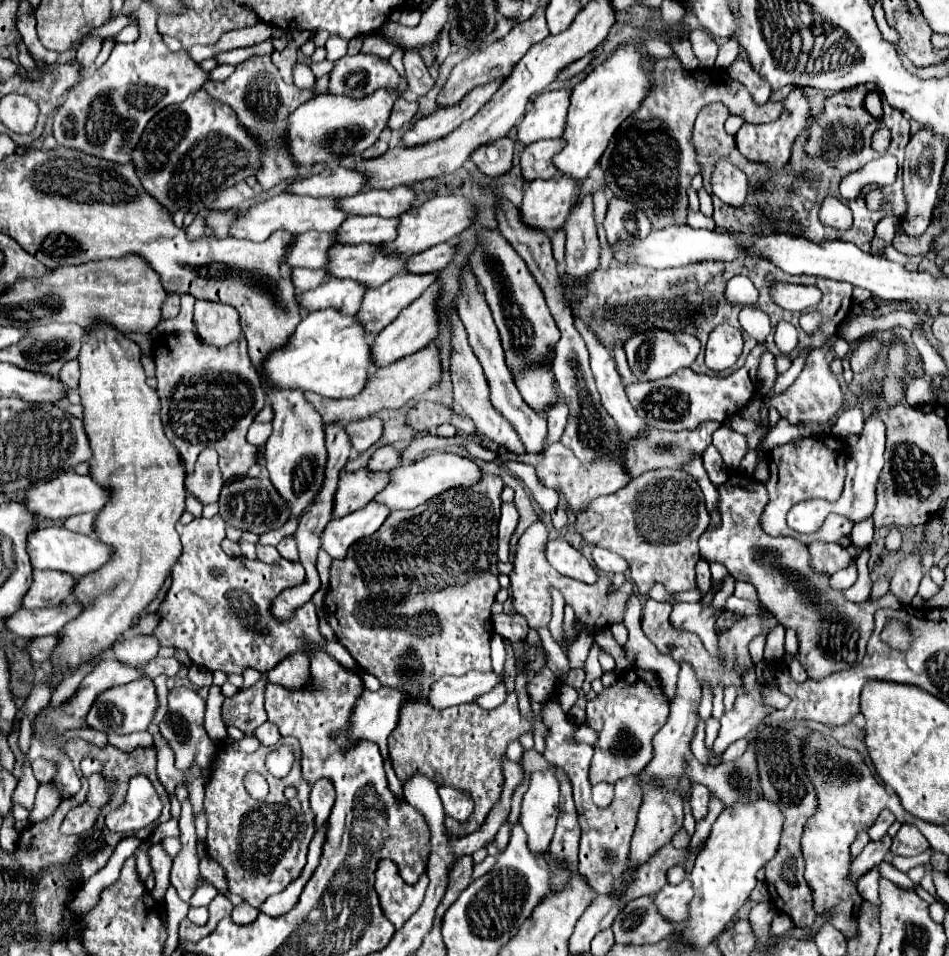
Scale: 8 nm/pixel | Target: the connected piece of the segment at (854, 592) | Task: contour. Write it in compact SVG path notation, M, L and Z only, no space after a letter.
M865 549L861 553L861 563L857 565L859 567L859 579L853 587L849 587L845 591L845 595L849 597L849 601L863 601L865 597L869 597L871 593L871 579L869 579L869 567L867 567L867 561L869 561L869 549Z

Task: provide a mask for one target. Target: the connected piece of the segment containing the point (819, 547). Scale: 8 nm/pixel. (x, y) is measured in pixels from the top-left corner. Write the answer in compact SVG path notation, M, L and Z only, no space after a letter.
M813 541L809 545L809 553L811 553L811 561L813 567L817 571L825 571L825 573L835 573L843 567L849 565L851 561L851 553L849 549L837 545L837 543L825 543L825 541Z

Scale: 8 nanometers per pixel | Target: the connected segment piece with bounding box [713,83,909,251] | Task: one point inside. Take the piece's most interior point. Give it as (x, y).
(821, 156)

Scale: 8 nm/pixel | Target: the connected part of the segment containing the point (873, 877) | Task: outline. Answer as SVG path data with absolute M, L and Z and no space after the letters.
M873 867L873 871L869 871L865 877L861 877L859 881L859 895L869 901L871 905L879 905L879 893L877 893L877 887L879 887L879 873L877 873L877 867Z

